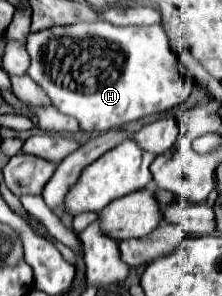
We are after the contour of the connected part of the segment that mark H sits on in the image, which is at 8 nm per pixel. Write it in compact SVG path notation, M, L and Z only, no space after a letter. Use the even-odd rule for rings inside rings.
M99 19L93 23L49 27L37 33L29 33L27 51L31 55L31 65L27 71L31 79L35 79L41 85L51 103L61 113L75 117L83 131L109 131L115 125L123 125L153 113L167 111L175 105L185 103L193 89L193 77L189 73L181 73L179 59L171 51L169 37L161 25L115 27L109 21ZM51 37L59 39L51 43Z

